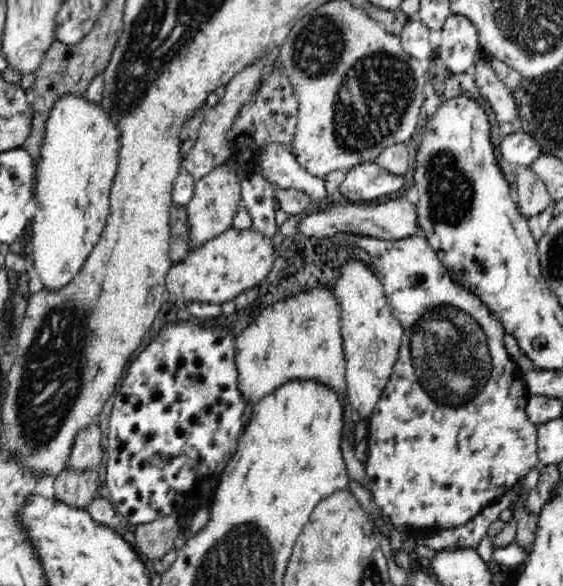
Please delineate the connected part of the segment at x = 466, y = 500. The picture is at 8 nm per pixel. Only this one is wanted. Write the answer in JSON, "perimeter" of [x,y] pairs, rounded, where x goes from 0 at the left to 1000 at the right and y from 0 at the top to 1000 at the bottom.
{"perimeter":[[[613,394],[609,399],[599,399],[607,408],[611,416],[618,416],[620,420],[632,420],[634,423],[643,423],[654,430],[655,440],[659,440],[657,454],[666,466],[666,471],[673,476],[673,481],[680,486],[684,503],[687,505],[689,522],[694,526],[700,541],[705,548],[714,555],[718,570],[714,575],[714,584],[710,587],[709,608],[703,616],[700,626],[700,638],[694,638],[694,645],[687,654],[687,659],[682,662],[682,667],[677,671],[673,683],[668,686],[664,693],[664,701],[652,713],[655,718],[655,734],[654,744],[650,746],[652,753],[652,780],[647,787],[647,794],[650,795],[650,809],[652,816],[655,816],[657,823],[657,840],[661,841],[663,855],[670,863],[673,863],[684,877],[693,881],[696,891],[703,896],[705,903],[710,904],[714,915],[719,918],[719,925],[728,928],[732,927],[732,920],[742,916],[748,910],[769,910],[778,906],[780,903],[794,903],[806,898],[815,898],[833,891],[837,884],[847,881],[847,877],[854,875],[863,863],[869,863],[874,855],[877,855],[883,848],[888,848],[892,843],[897,843],[901,836],[906,834],[908,828],[913,828],[925,814],[933,814],[936,804],[941,799],[956,795],[956,778],[954,778],[954,737],[952,737],[952,724],[945,722],[940,717],[940,710],[936,710],[936,689],[941,683],[943,672],[940,664],[933,659],[933,642],[927,638],[925,631],[922,631],[920,623],[915,618],[915,613],[909,611],[897,592],[897,572],[901,570],[895,563],[893,553],[888,549],[888,544],[883,543],[879,536],[874,534],[872,529],[867,527],[865,522],[860,520],[858,515],[840,500],[840,497],[833,493],[826,493],[826,490],[819,488],[813,481],[806,480],[806,474],[801,473],[798,462],[794,462],[794,456],[780,444],[778,433],[766,423],[766,418],[760,415],[757,406],[730,403],[730,406],[716,406],[716,408],[702,408],[702,410],[680,410],[670,404],[652,403],[652,401],[638,401],[634,398],[623,398],[623,394]]]}

